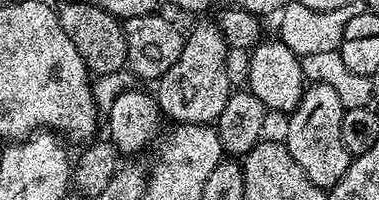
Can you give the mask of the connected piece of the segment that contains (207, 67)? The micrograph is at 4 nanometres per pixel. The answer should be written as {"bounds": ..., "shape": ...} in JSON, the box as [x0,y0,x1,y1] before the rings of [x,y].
{"bounds":[155,20,231,125],"shape":[[[216,20],[201,21],[187,33],[183,51],[179,51],[179,59],[175,59],[169,70],[155,82],[157,106],[168,120],[170,117],[173,123],[183,125],[208,125],[216,122],[223,107],[227,107],[231,92],[225,66],[229,51],[221,34],[221,26]]]}

